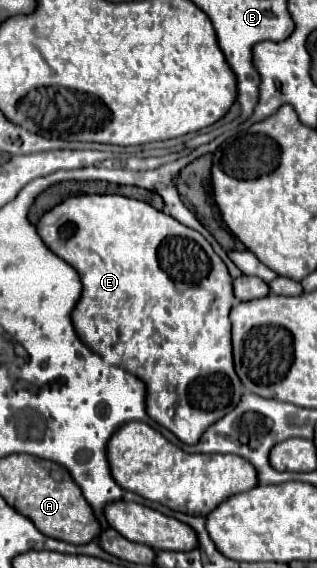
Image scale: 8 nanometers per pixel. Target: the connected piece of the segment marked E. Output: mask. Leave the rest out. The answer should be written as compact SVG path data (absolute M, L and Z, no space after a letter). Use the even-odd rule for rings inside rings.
M77 195L77 197L69 197L65 199L61 205L53 207L51 211L47 211L41 217L41 223L37 223L37 227L41 225L41 239L43 243L53 249L55 255L59 255L61 259L65 259L71 267L77 269L81 283L83 283L83 293L79 303L75 305L75 311L71 315L75 331L79 335L79 339L93 349L95 353L113 347L113 351L117 353L119 361L125 365L127 371L131 371L133 375L137 375L141 381L145 381L147 385L147 413L151 419L155 419L159 425L167 427L171 433L175 433L179 437L179 441L187 443L187 445L195 445L199 443L203 431L207 427L211 427L215 421L219 421L221 417L225 417L227 411L235 409L241 401L243 395L243 385L235 373L235 365L233 365L233 345L231 345L231 321L229 321L229 311L235 303L235 295L233 295L233 279L225 267L225 263L221 261L221 257L213 251L211 243L197 233L195 229L185 227L183 223L179 223L177 219L173 219L171 215L157 211L153 205L145 203L145 201L137 201L137 199L129 199L123 195Z

